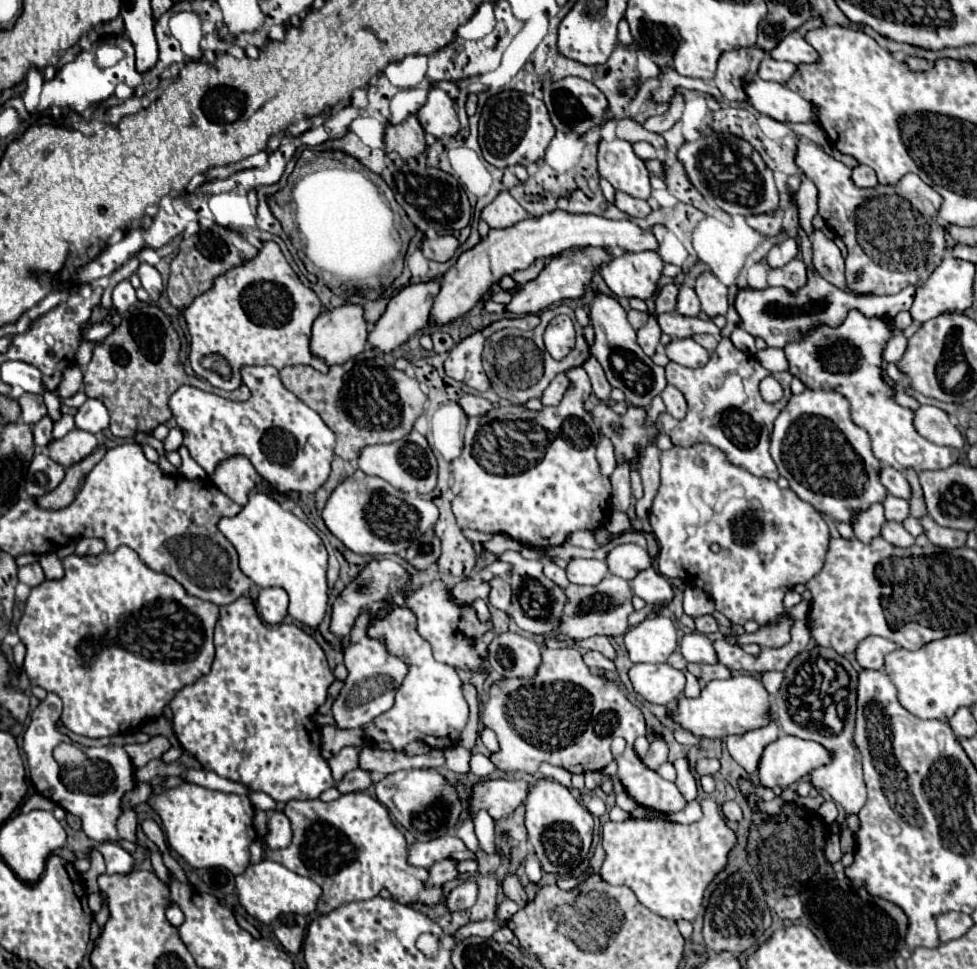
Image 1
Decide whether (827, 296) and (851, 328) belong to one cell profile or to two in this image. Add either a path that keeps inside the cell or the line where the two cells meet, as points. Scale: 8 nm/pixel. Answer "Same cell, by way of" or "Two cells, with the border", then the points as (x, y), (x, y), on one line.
Two cells, with the border (817, 328), (820, 325), (840, 326), (845, 321), (849, 310), (852, 309), (859, 310), (859, 312), (863, 313), (863, 316), (877, 317)

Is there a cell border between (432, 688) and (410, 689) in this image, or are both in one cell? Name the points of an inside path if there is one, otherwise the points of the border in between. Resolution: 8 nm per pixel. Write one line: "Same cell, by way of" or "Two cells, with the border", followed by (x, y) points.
Same cell, by way of (421, 688)

